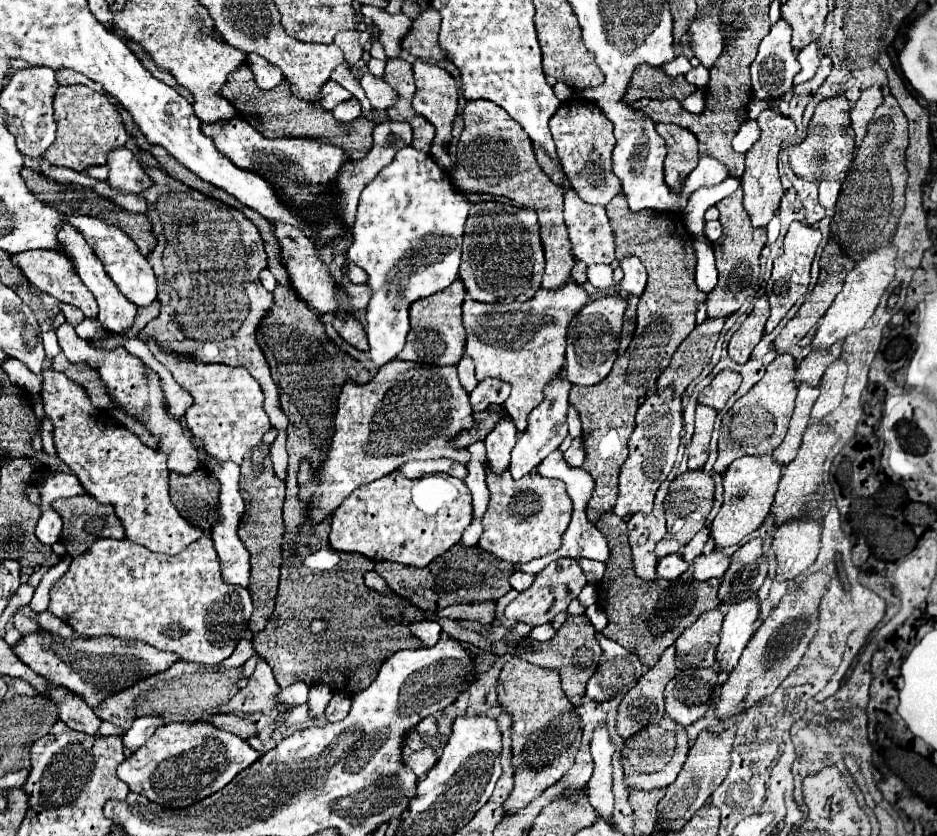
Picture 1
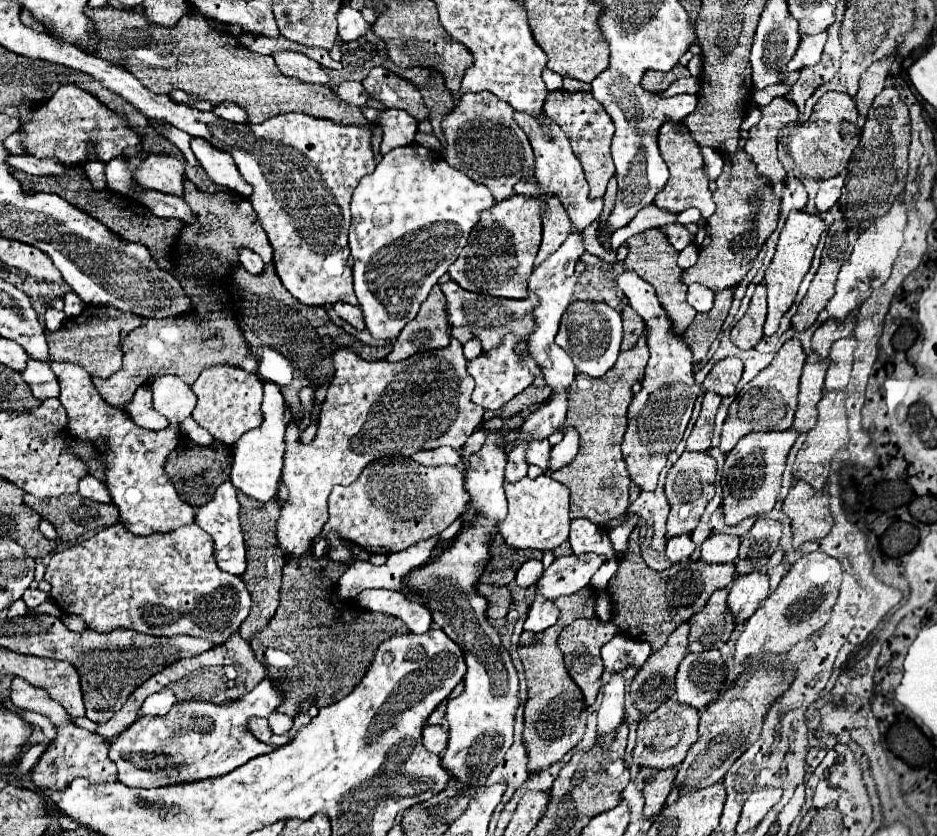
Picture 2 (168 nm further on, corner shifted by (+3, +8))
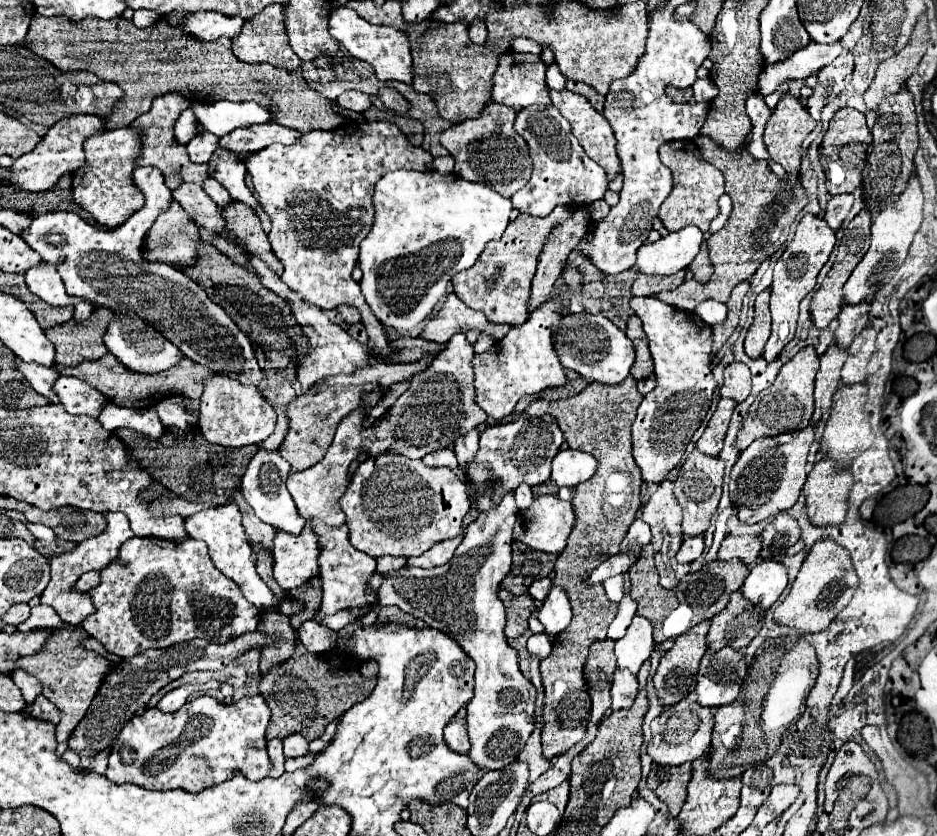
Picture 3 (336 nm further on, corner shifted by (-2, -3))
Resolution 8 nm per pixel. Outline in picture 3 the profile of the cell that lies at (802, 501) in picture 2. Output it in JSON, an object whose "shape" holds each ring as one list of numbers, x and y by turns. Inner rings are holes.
{"shape":[[820,459,808,473,806,485,802,489,806,501,804,509,812,525,828,527,840,525,848,511,848,491,852,477,848,467,834,473,834,463,830,459]]}

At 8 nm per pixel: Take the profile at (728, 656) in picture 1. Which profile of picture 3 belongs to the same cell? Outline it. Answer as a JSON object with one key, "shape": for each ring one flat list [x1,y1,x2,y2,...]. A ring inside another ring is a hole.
{"shape":[[762,561,750,571,740,591,750,603,766,611,776,603,786,585,788,585,786,567,778,561]]}

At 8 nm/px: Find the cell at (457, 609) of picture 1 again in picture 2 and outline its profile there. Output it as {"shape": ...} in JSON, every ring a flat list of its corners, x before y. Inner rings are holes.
{"shape":[[479,584,477,592,489,600,489,618,505,618,511,608,511,592,507,586,493,586,493,584]]}

